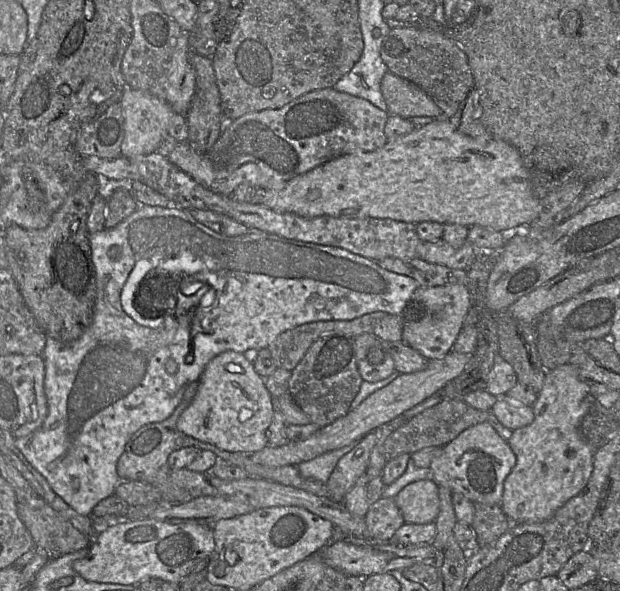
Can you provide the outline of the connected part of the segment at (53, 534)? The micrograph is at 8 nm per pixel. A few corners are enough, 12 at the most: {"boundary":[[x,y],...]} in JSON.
{"boundary":[[18,503],[35,550],[49,560],[90,546],[50,505]]}

